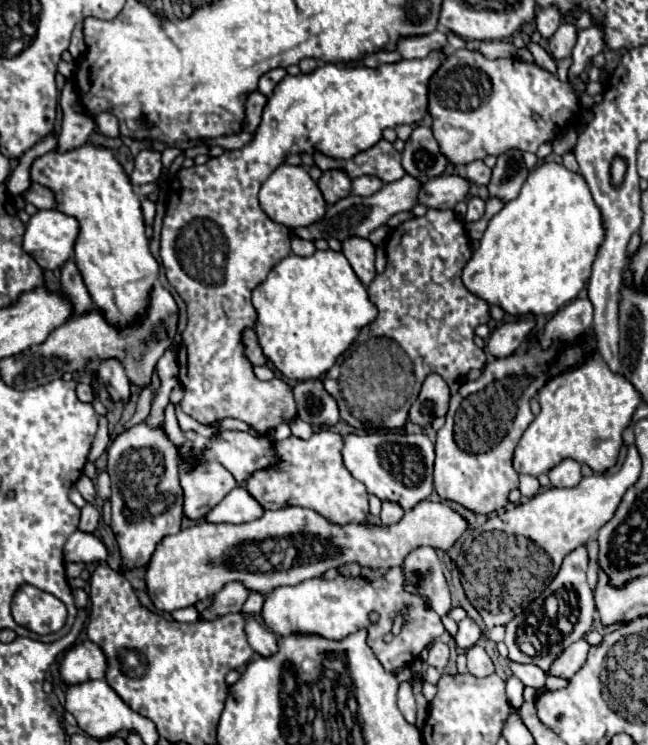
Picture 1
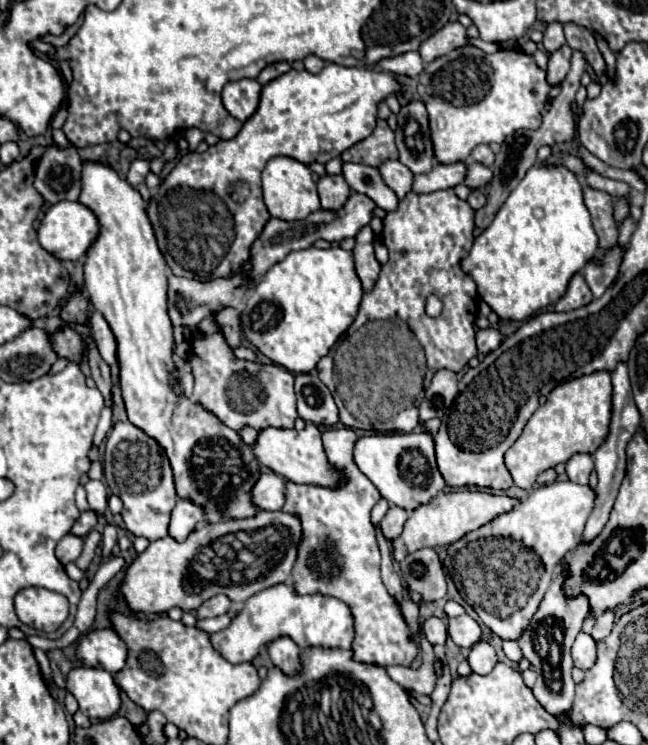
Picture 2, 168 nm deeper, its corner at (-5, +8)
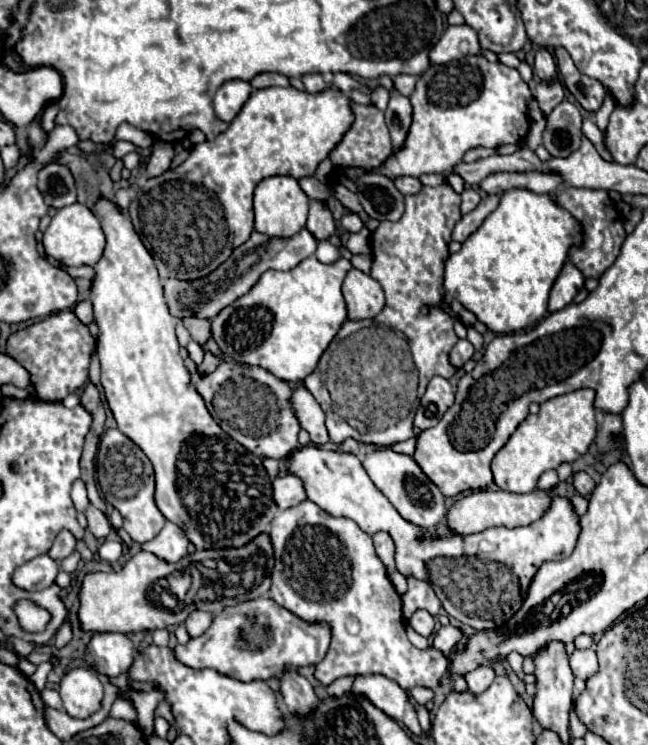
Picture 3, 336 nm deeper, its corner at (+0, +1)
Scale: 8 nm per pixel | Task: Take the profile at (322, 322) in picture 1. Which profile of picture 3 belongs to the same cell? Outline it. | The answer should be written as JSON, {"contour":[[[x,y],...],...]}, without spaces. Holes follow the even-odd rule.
{"contour":[[[310,256],[286,272],[266,270],[248,294],[238,298],[232,306],[226,306],[220,314],[216,314],[216,318],[210,320],[212,340],[232,360],[240,364],[262,366],[284,382],[300,384],[308,374],[312,374],[312,370],[316,370],[316,362],[320,360],[322,352],[346,322],[346,304],[340,288],[350,269],[352,264],[346,258],[340,258],[334,264],[322,264],[316,260],[316,256]]]}

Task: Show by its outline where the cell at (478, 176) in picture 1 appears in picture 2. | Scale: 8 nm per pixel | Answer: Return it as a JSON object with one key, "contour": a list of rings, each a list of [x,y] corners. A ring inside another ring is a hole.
{"contour":[[[477,145],[477,147],[473,149],[471,157],[473,157],[477,163],[485,165],[485,167],[491,167],[493,161],[495,161],[495,155],[493,155],[493,151],[491,151],[487,145]]]}

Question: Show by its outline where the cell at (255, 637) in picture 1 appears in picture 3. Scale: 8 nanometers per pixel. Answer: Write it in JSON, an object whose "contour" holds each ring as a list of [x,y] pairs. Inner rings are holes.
{"contour":[[[294,670],[286,672],[280,678],[280,692],[284,696],[286,710],[290,714],[300,714],[302,718],[310,716],[312,710],[316,710],[316,706],[320,704],[320,700],[314,694],[314,688],[310,686],[310,682]]]}

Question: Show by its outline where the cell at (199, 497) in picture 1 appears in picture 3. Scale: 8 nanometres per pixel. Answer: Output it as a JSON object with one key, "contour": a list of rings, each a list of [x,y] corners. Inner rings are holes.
{"contour":[[[166,522],[166,526],[162,528],[162,532],[146,542],[142,546],[142,550],[148,550],[152,554],[156,554],[156,558],[164,560],[164,562],[178,562],[188,554],[188,538],[186,534],[172,522]]]}

